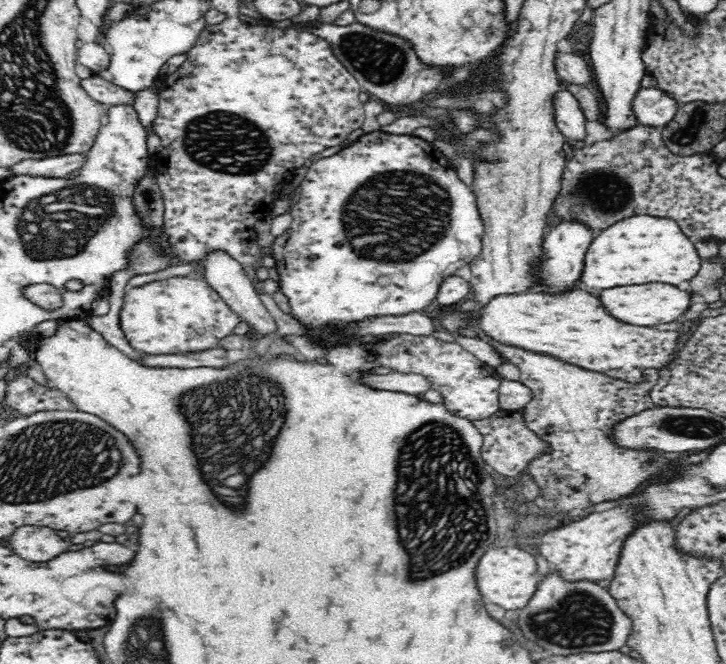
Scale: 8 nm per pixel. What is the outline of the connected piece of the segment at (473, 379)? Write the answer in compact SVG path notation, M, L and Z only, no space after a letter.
M398 333L391 339L376 340L372 343L372 351L378 366L390 368L390 372L414 373L428 378L430 388L441 392L446 409L458 417L471 421L482 420L501 410L498 398L501 378L497 371L458 343L445 342L432 335Z

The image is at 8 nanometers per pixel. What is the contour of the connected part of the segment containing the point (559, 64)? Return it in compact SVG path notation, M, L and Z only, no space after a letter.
M559 52L555 59L555 69L560 80L565 83L594 89L593 74L588 64L576 53Z

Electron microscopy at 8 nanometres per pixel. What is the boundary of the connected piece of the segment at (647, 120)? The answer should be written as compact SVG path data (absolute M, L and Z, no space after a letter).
M640 88L634 97L632 110L638 124L663 128L678 112L678 101L670 93L656 88Z

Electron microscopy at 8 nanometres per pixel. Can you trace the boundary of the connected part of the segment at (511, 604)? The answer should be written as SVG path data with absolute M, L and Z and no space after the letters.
M504 544L504 548L488 550L478 564L476 578L478 578L478 588L480 588L486 602L498 604L506 610L518 611L520 608L524 608L530 602L530 598L534 596L534 592L540 584L540 574L538 574L538 566L534 555L520 549L519 546L516 546L516 548L514 546L512 544L512 548L508 548Z

